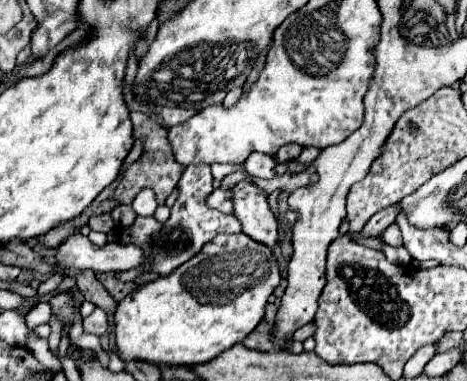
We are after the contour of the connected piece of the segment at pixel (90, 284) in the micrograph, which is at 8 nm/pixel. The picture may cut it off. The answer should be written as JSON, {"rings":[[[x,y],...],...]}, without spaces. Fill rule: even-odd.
{"rings":[[[83,270],[83,272],[69,272],[69,276],[77,276],[77,288],[83,292],[85,300],[91,300],[111,316],[115,316],[117,310],[117,300],[105,290],[105,286],[95,278],[95,272]]]}

